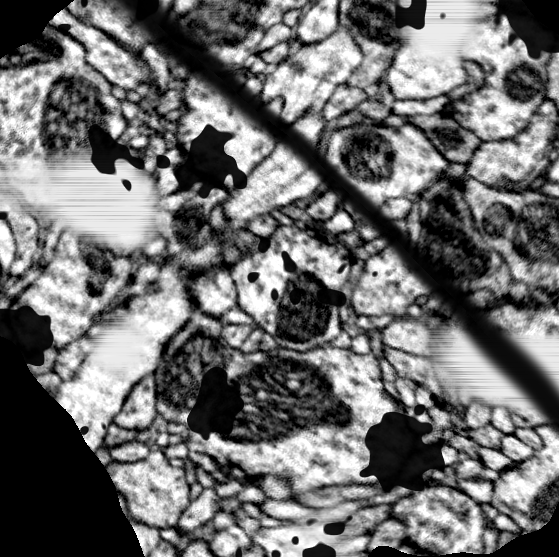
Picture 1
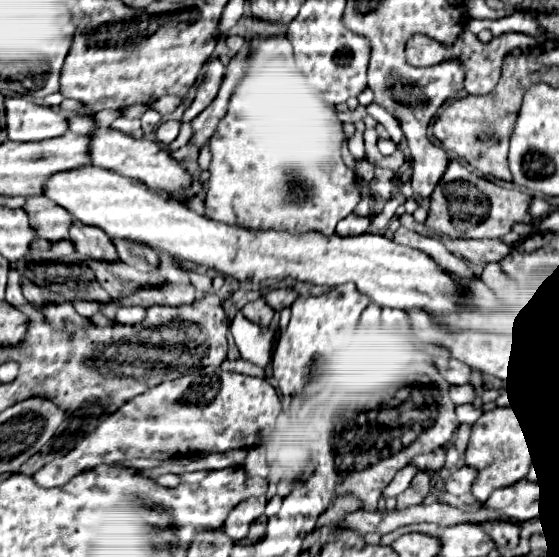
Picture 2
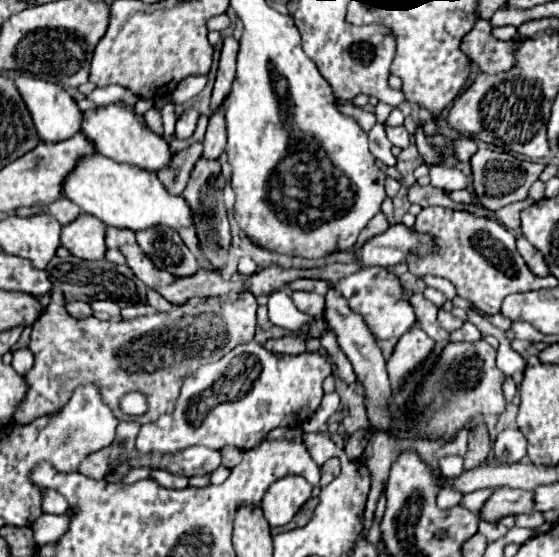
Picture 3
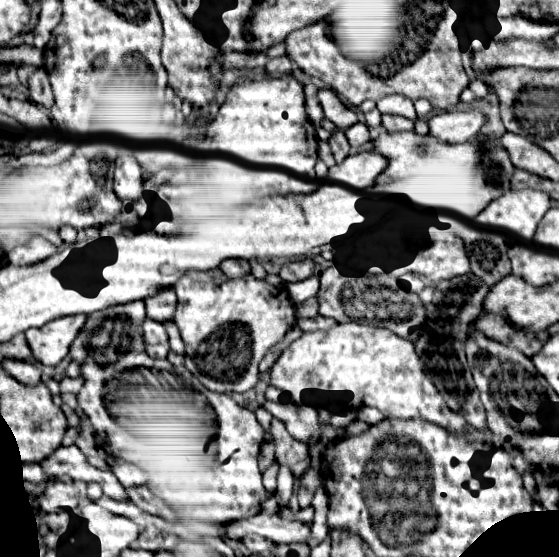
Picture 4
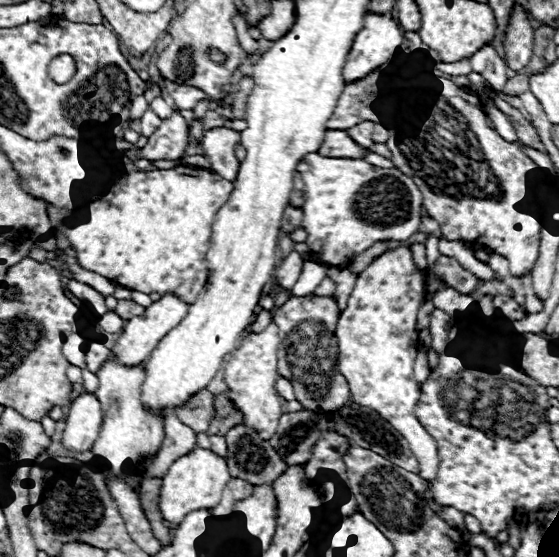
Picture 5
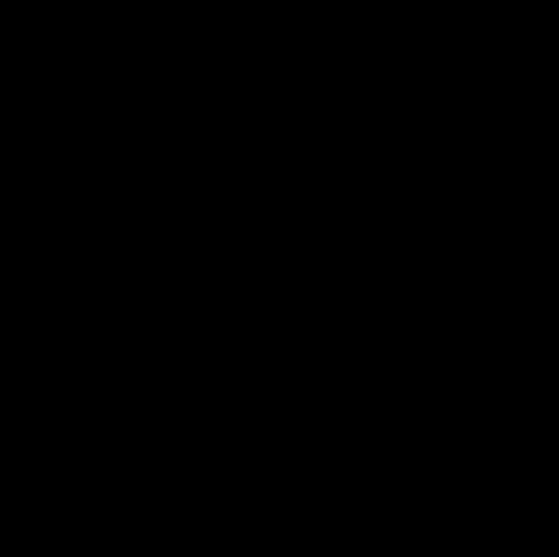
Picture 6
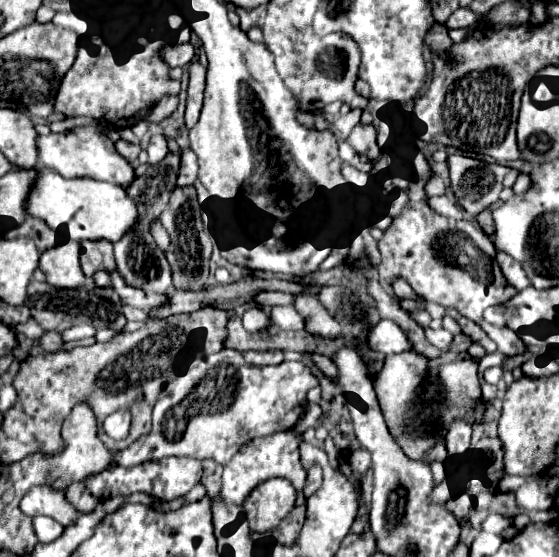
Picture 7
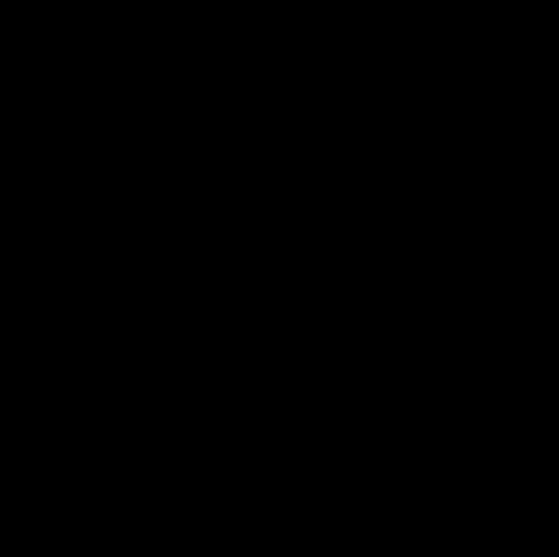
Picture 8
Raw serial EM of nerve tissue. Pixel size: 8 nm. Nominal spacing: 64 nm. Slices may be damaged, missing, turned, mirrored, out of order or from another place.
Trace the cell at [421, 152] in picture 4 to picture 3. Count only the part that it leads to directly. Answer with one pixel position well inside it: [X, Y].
[39, 179]

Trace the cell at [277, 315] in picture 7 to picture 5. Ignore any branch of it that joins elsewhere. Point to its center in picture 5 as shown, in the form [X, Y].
[288, 274]

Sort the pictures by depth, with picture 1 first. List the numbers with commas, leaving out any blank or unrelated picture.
1, 4, 5, 2, 3, 7

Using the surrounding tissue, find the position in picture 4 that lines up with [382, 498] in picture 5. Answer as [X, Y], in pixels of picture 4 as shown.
[521, 389]

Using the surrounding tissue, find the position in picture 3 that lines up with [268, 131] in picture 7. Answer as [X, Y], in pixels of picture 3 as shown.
[297, 116]

